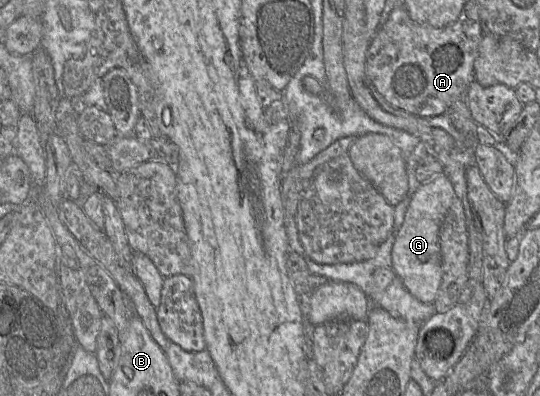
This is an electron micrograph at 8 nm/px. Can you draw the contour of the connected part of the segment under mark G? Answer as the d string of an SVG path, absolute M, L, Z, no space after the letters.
M445 173L435 177L430 182L421 183L415 193L411 196L404 221L395 233L395 241L391 252L391 267L410 294L423 303L434 303L441 284L442 267L439 233L444 217L455 196L451 180Z

